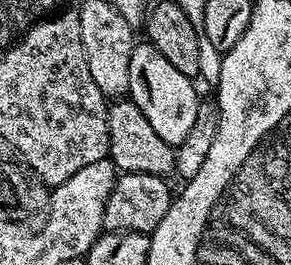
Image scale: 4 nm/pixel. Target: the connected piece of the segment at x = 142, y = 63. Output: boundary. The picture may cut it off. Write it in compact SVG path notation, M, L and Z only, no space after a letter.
M143 40L135 45L129 56L129 88L127 94L130 101L145 112L145 120L149 120L153 132L161 136L170 146L179 146L181 140L193 128L193 119L197 116L197 108L201 101L201 95L195 91L196 83L192 79L181 76L157 48L153 48L150 42Z

